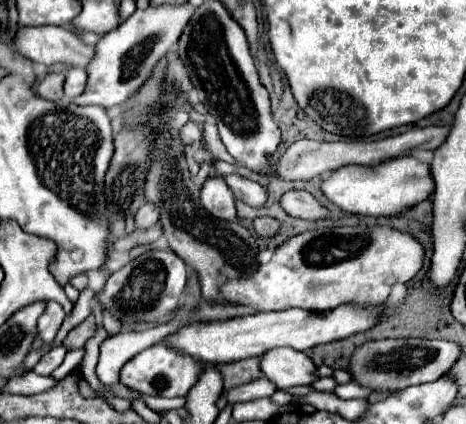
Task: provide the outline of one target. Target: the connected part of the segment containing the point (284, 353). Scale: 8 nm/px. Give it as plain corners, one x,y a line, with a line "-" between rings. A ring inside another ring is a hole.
272,348
260,358
262,374
276,384
276,388
308,386
316,376
314,362
294,348

